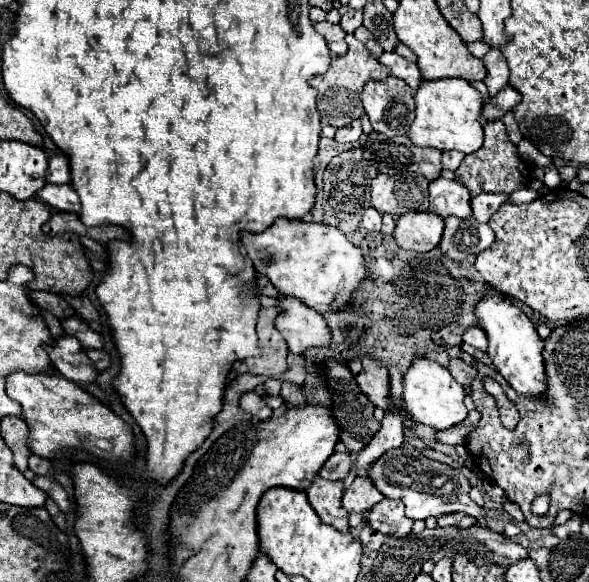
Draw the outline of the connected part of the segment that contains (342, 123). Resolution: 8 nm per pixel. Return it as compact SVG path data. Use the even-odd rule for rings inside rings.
M346 35L346 43L348 43L348 53L344 57L334 57L330 63L330 69L312 79L312 87L318 89L316 103L318 103L322 123L328 123L336 129L346 127L350 121L360 119L364 115L364 107L360 101L360 93L362 93L364 85L372 79L382 81L390 75L388 69L384 69L384 65L380 65L378 59L372 57L358 39L354 39L352 35Z

